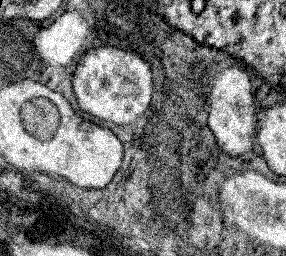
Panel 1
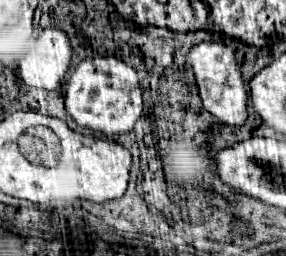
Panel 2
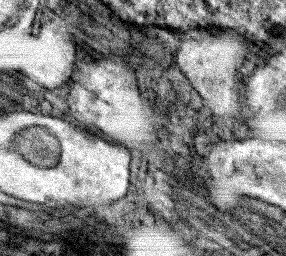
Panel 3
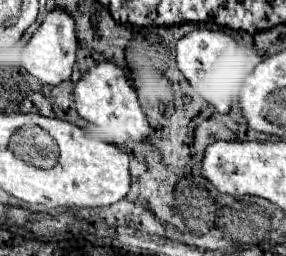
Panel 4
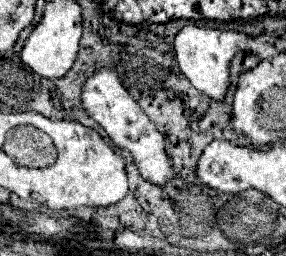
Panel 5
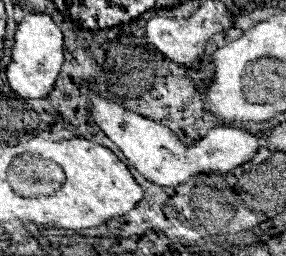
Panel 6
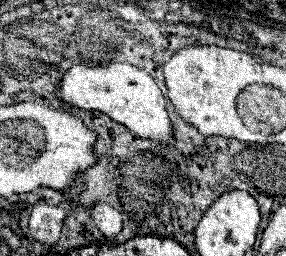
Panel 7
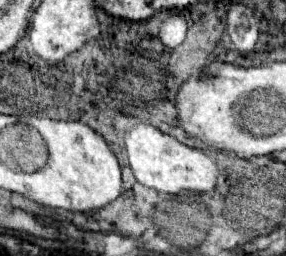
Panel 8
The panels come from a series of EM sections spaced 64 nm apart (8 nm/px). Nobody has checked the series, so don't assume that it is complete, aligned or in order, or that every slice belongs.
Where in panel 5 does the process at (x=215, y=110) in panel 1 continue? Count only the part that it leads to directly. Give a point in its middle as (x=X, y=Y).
(x=203, y=55)

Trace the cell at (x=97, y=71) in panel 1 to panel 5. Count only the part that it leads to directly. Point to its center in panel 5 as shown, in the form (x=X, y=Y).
(x=105, y=99)

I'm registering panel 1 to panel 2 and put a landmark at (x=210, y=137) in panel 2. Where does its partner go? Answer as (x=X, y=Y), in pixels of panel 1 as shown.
(x=205, y=155)

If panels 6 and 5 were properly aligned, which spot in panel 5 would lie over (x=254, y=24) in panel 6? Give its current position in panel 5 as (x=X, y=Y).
(x=276, y=54)

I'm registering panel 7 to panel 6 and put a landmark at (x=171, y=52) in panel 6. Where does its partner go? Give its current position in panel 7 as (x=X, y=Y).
(x=97, y=195)

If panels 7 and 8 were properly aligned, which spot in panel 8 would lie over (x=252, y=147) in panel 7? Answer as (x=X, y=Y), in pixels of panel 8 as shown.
(x=34, y=110)

